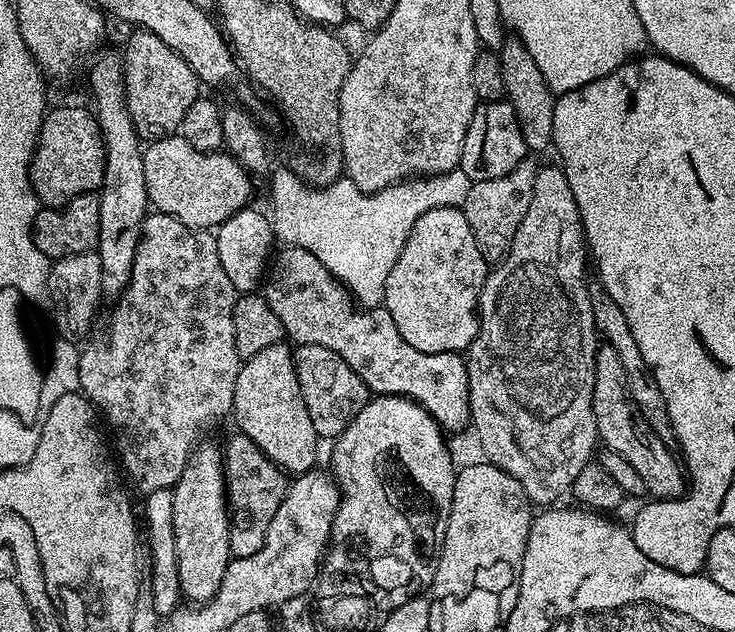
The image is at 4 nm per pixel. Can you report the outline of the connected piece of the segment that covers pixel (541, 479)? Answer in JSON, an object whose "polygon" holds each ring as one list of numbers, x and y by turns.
{"polygon":[[556,166,556,168,541,167,534,178,534,194,530,194,530,206,526,206,526,215,522,217,522,222,518,226,518,234,514,234,514,242,510,246,510,250,505,254,504,259,499,261,489,271,488,276,484,279,484,285,480,291,480,329,478,334,472,339,472,344,466,349,466,363,468,365,468,401,470,402,470,410,472,411,472,419,470,421,471,427,476,427,476,432,480,440,480,446,485,454,483,456,490,464,498,466,506,473,510,474,518,480,519,484,525,490,529,503,537,507,544,508,554,503,557,503,558,498,563,495,566,496,573,486,574,480,578,474,582,472,585,466,591,461,591,456,594,446,597,447,599,436,597,434,597,422,594,418,594,410,592,403,594,402,594,374,596,373,596,349,598,347,598,333,596,331,596,323,594,322,594,314,592,313,592,303,590,302,590,294,588,293,590,281,588,281,588,272,590,276,590,253,586,247,584,239,584,227,580,221,580,211,574,202,574,190,570,190,570,182,566,182,566,174,563,167]]}

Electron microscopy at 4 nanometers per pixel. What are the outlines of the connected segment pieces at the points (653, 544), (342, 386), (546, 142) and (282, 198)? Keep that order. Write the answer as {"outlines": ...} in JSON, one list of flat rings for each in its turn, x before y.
{"outlines":[[[685,494,679,500,653,499,630,523,630,531,634,538,634,546,650,558,650,562,658,562,658,566,666,566,683,576,695,576,701,571,696,564,696,556,708,554,710,538,716,531,708,522,708,512,698,506]],[[301,344,295,349,296,373,298,374,298,386,302,390,302,398,306,402,306,410,310,410,310,422,314,422,314,430,317,437,335,438,341,436,354,422,354,418,369,402,370,393,366,382,334,354,326,346,317,344]],[[519,38,505,39,498,51,502,78,506,82,504,95,510,106,514,106,514,114,518,118,518,126,522,130,522,138,526,142,529,153,544,152,553,147,552,135,554,134,554,106,556,96,550,90,546,78,542,78,542,70,530,58,530,50]],[[288,166,274,172,271,173,273,176,270,219,275,239,284,246,310,250,310,254,314,254,314,258,318,258,318,262,322,262,322,266,330,270,332,277,352,293,355,303,364,308,378,308,383,305,386,278,390,278,390,270,394,270,394,262,398,262,398,254,402,254,402,246,406,246,406,238,410,238,414,222,418,222,418,218,422,218,422,214,426,214,426,210,431,208,461,207,474,183,459,167,437,176,409,178,377,192,364,192,347,178,335,180,324,188,317,188,300,179]]]}

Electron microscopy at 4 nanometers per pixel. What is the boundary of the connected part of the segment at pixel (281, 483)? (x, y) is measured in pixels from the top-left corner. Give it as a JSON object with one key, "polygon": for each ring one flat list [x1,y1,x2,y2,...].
{"polygon":[[233,431,233,436,222,444,224,458,224,487,228,494,228,537,233,557,250,558,262,550,266,534,270,530,270,521,282,506,282,498,288,493,289,477,262,450,258,450,249,436]]}

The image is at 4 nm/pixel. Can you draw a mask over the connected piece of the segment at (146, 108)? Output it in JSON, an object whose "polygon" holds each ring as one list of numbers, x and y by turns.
{"polygon":[[143,30,133,31,122,51,124,65,124,97,128,113,136,127,137,136,145,141,161,140,163,136,179,133,182,118,190,110,190,102,201,95,202,85,194,70,166,42]]}

